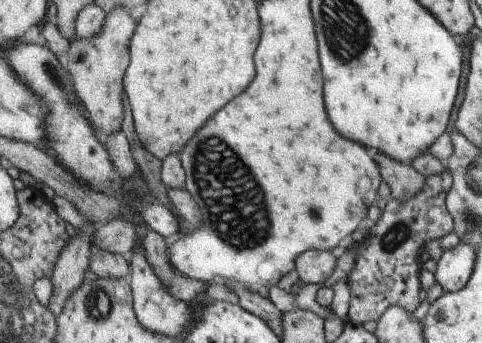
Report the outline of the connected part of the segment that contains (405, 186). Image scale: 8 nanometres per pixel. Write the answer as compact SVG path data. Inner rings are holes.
M378 153L383 180L390 188L390 197L398 200L410 200L422 191L427 178L411 164L394 160L384 153Z

